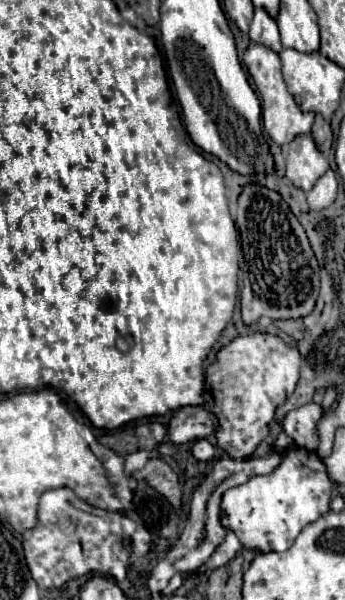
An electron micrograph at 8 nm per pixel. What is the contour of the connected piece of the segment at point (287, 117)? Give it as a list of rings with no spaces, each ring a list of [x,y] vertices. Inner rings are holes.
[[[249,45],[249,49],[243,55],[243,63],[247,65],[249,75],[253,77],[253,83],[261,97],[261,117],[263,117],[263,129],[267,131],[269,139],[277,145],[291,143],[297,135],[307,135],[313,125],[313,113],[301,113],[297,103],[293,101],[291,93],[285,87],[283,75],[281,75],[281,59],[277,53],[263,45]]]

